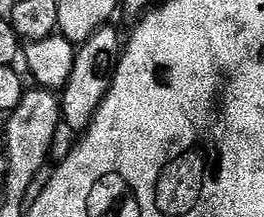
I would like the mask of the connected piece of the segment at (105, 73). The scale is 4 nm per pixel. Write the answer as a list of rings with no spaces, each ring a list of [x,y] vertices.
[[[113,25],[100,27],[87,42],[76,48],[71,77],[59,95],[61,117],[66,128],[74,127],[77,133],[84,133],[91,125],[99,105],[103,105],[107,93],[113,87],[113,73],[121,59],[122,50],[123,35],[120,35]]]

